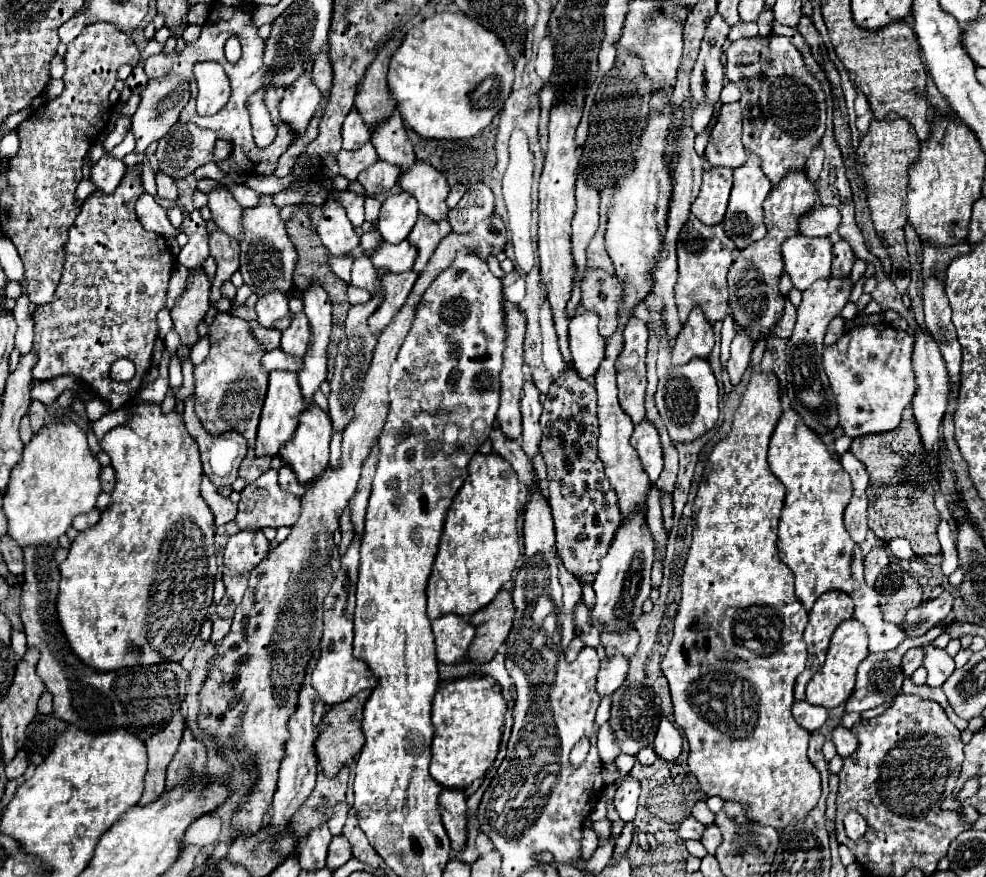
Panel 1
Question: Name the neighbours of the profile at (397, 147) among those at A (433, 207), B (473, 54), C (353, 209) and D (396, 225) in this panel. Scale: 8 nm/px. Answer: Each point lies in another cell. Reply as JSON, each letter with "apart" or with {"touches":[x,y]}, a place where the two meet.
{"A":{"touches":[409,165]},"B":{"touches":[401,118]},"C":"apart","D":"apart"}

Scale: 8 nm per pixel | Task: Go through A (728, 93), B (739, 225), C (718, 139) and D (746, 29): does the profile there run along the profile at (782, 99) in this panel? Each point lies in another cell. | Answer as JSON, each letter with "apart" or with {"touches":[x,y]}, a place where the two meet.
{"A":{"touches":[738,89]},"B":{"touches":[761,169]},"C":{"touches":[742,127]},"D":{"touches":[743,37]}}

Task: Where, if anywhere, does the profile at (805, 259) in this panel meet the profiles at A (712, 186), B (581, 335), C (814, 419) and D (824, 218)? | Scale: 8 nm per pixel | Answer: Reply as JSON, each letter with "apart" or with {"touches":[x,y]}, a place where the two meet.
{"A":"apart","B":"apart","C":{"touches":[814,282]},"D":{"touches":[813,237]}}

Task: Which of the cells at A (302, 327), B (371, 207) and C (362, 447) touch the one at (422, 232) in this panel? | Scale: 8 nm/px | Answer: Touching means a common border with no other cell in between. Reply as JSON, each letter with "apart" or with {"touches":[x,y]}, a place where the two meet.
{"A":"apart","B":"apart","C":{"touches":[434,250]}}

